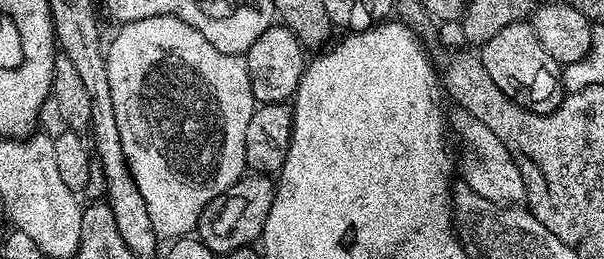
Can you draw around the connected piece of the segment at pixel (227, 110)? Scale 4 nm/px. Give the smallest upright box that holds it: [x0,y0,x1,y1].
[105,16,257,242]

